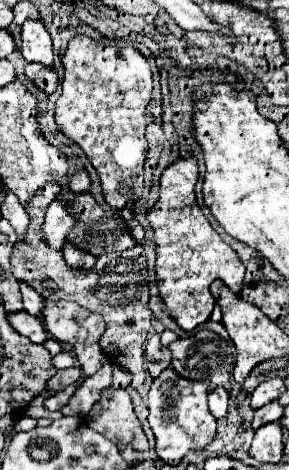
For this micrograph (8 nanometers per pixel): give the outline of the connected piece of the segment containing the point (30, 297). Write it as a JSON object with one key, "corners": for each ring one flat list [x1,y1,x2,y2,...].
{"corners":[[18,281,20,285,20,293,22,293,22,301,24,301,24,311,28,311,30,315,40,315,40,307,42,307,42,297,30,287,26,285,26,281]]}

